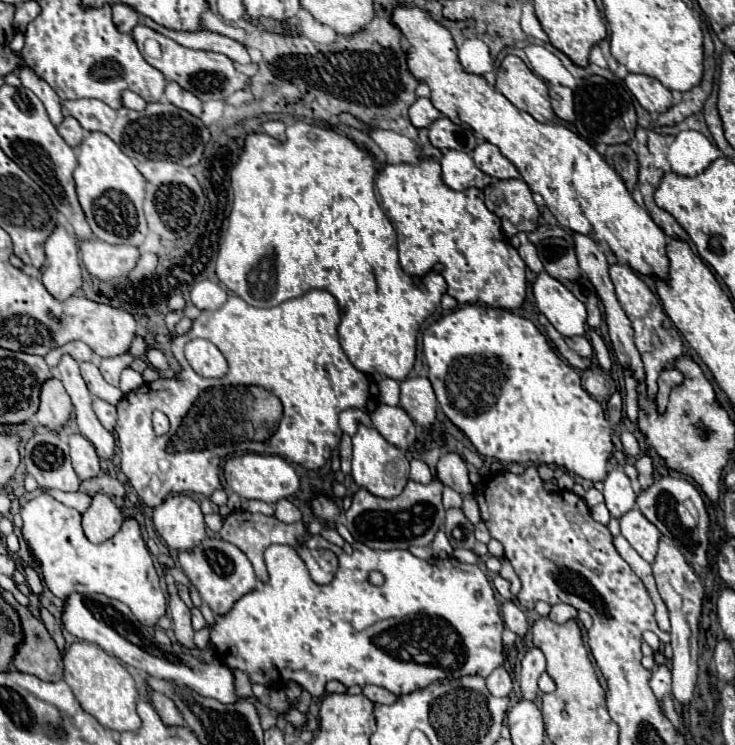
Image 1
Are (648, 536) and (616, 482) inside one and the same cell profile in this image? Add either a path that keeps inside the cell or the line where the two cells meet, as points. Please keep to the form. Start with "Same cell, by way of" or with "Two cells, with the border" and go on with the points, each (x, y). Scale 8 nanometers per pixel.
Two cells, with the border (619, 520), (623, 515), (625, 515), (625, 513), (628, 513), (629, 511), (631, 511), (631, 509), (637, 507)

